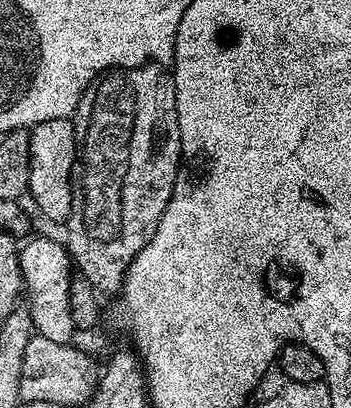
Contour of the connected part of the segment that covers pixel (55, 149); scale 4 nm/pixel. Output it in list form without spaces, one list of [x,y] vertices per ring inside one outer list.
[[[54,119],[36,123],[29,131],[29,199],[51,223],[66,224],[73,193],[71,185],[77,162],[77,127],[71,119]]]

